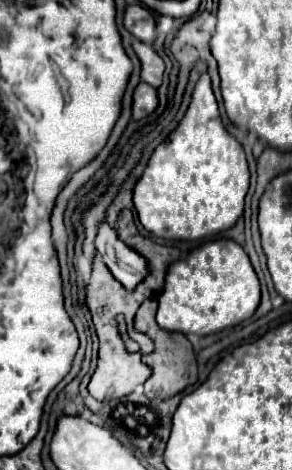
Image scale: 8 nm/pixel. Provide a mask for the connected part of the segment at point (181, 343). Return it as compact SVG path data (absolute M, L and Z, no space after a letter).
M150 298L150 300L146 300L138 308L136 318L134 318L134 328L138 332L146 334L148 338L152 338L154 340L154 346L156 346L152 354L142 356L142 362L152 368L152 376L144 384L144 394L146 394L148 400L158 400L158 398L164 400L164 398L170 398L170 396L182 392L184 388L192 386L198 380L198 368L196 368L196 356L194 356L192 344L188 342L186 336L172 334L172 332L164 332L156 324L156 308L158 308L158 300L156 298Z

